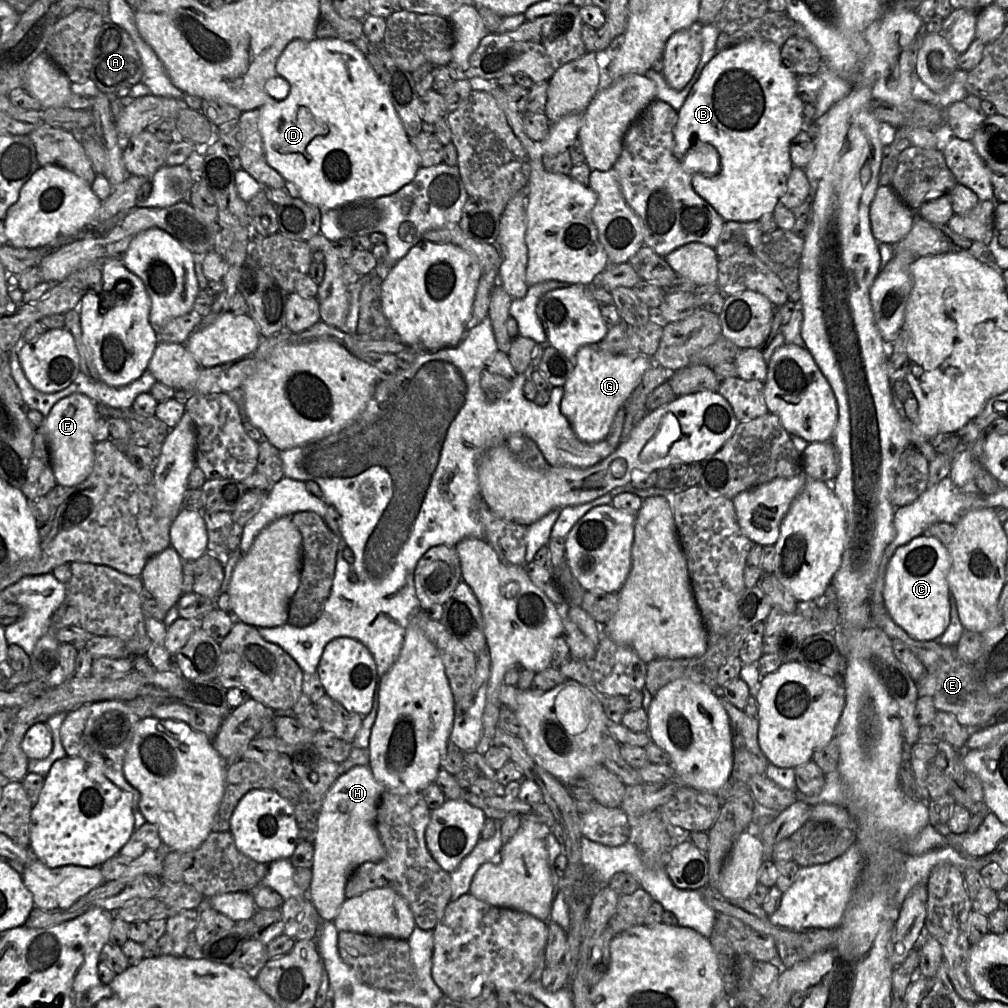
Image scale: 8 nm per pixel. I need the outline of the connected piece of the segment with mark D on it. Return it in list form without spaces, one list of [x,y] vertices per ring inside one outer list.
[[[314,38],[310,41],[292,40],[283,50],[276,62],[276,73],[289,84],[289,93],[282,100],[270,99],[259,108],[258,128],[262,138],[266,162],[276,170],[287,182],[293,183],[299,190],[299,198],[305,203],[316,206],[322,211],[361,198],[377,198],[397,192],[410,183],[420,165],[420,157],[410,142],[399,116],[390,100],[388,90],[374,72],[366,56],[352,43],[338,38]]]

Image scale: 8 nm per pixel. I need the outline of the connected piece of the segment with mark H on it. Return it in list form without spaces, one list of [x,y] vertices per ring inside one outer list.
[[[357,765],[341,774],[324,797],[318,818],[318,829],[314,840],[312,879],[307,895],[317,909],[322,921],[333,921],[346,900],[345,887],[353,870],[368,861],[380,861],[385,855],[376,828],[378,804],[386,788],[379,783],[369,765]]]

